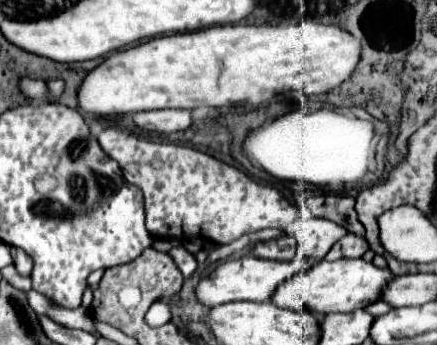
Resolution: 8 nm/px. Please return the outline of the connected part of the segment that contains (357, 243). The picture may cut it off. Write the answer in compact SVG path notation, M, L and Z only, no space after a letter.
M344 235L338 243L334 243L334 247L328 251L326 259L328 261L336 261L336 259L358 259L368 251L368 243L364 237L360 235Z

